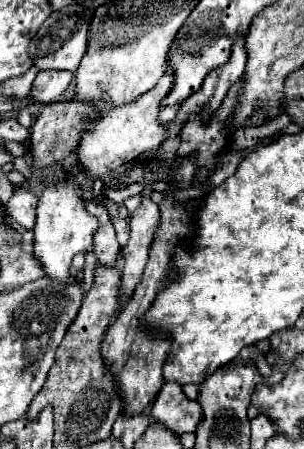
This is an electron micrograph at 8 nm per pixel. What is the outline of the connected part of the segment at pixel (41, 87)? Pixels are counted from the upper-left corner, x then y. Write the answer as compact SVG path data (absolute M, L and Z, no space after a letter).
M39 71L31 95L37 99L37 103L51 103L59 101L61 95L67 91L67 87L73 81L73 71Z

